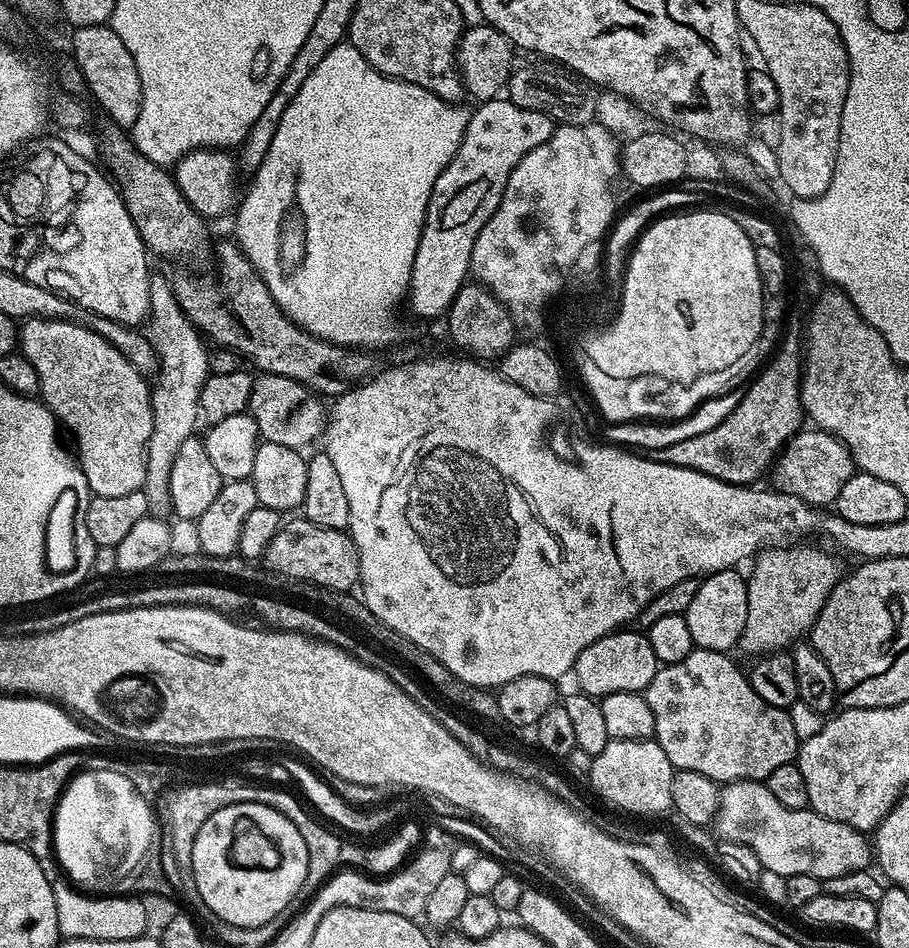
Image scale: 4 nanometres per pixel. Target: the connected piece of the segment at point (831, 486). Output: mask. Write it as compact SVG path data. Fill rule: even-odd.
M801 430L784 445L774 461L776 472L775 487L781 492L789 492L802 498L808 504L817 506L835 505L842 486L850 482L857 471L850 450L837 436L823 430ZM828 504L828 505L824 505Z

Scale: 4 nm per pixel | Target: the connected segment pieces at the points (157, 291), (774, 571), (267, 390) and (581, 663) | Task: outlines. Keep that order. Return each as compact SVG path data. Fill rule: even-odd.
M153 275L151 281L152 310L146 321L146 335L156 348L156 359L160 369L154 376L156 384L154 380L150 388L154 430L148 443L146 482L142 490L148 499L149 509L153 513L164 514L164 511L167 513L170 508L170 474L174 458L178 458L182 442L186 442L197 431L196 419L199 421L202 416L200 395L202 386L210 375L208 371L210 352L209 349L204 349L205 341L201 333L180 309L176 295L172 292L169 277Z
M797 542L783 548L765 548L755 557L752 576L747 577L746 630L742 630L738 645L748 658L787 649L803 637L800 636L803 632L811 633L812 624L842 575L839 562L831 556L833 553L823 552L812 544L815 543Z
M266 372L253 379L248 408L254 422L258 422L261 441L278 442L278 446L304 450L307 444L314 443L316 439L319 441L325 435L326 404L324 408L323 402L317 393L304 384L294 382L294 378L282 378Z
M617 630L590 642L582 654L578 654L574 677L578 683L579 691L588 696L597 698L606 694L619 692L643 693L648 683L654 678L658 661L654 654L654 646L650 646L647 635L643 631L628 632L632 630Z

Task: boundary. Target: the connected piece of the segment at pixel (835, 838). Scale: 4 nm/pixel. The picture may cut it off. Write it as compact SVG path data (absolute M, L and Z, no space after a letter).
M736 780L726 784L720 790L720 805L716 810L714 828L720 831L719 839L730 843L742 843L754 850L763 870L774 871L785 877L812 876L821 882L830 878L838 878L842 874L862 872L870 864L870 844L865 833L857 828L846 826L842 822L834 822L830 818L820 816L808 808L790 810L770 794L767 783L759 780Z

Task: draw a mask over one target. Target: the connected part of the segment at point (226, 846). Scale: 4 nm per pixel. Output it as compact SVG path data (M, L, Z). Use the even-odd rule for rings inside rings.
M246 802L245 804L235 804L234 806L226 806L222 810L218 810L214 814L210 814L210 818L206 818L206 822L202 822L202 830L198 830L198 834L194 838L194 846L192 847L192 871L190 879L196 883L196 892L199 903L208 907L209 912L218 914L220 920L225 920L228 924L233 924L240 928L261 927L263 924L274 918L276 914L289 905L290 900L298 894L302 889L302 884L306 879L307 872L307 846L305 839L298 832L297 826L290 822L290 818L286 818L278 810L274 810L265 804L255 804L254 802Z

